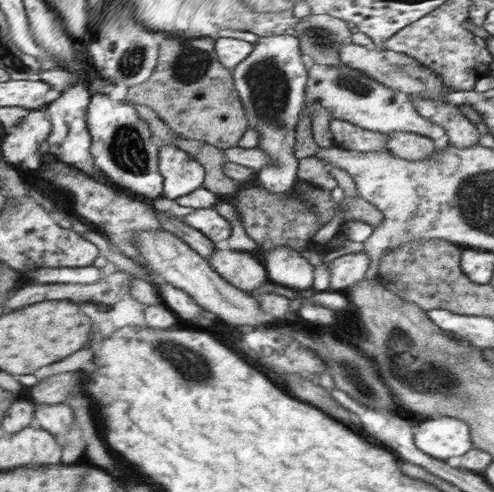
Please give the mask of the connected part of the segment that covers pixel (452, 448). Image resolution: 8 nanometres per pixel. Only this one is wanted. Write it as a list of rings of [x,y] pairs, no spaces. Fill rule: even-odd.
[[[436,417],[417,424],[414,445],[427,456],[445,461],[473,448],[470,426],[455,417]]]

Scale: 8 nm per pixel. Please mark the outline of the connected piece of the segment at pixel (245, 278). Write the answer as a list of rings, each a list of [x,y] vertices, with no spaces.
[[[215,249],[215,254],[208,258],[208,266],[224,282],[243,292],[253,290],[265,280],[263,266],[243,251]]]

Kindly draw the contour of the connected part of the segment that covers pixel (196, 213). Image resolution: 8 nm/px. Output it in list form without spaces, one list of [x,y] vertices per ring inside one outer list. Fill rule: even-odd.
[[[212,207],[195,209],[192,213],[181,216],[181,221],[187,223],[187,226],[198,230],[213,243],[225,240],[231,232],[229,222]]]

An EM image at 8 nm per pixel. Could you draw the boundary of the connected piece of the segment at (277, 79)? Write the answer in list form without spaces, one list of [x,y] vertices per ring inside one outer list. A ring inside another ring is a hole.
[[[279,35],[279,36],[259,36],[257,38],[257,42],[253,45],[254,50],[250,53],[249,56],[243,60],[242,63],[240,63],[237,67],[234,67],[232,71],[234,72],[234,82],[235,82],[235,88],[238,91],[239,96],[242,98],[242,105],[246,112],[246,120],[250,121],[251,130],[255,130],[257,134],[259,134],[259,143],[255,146],[257,150],[263,150],[269,158],[271,158],[271,163],[269,165],[263,165],[261,169],[257,171],[257,183],[262,185],[263,188],[266,188],[270,190],[272,193],[285,193],[285,191],[289,191],[289,189],[294,186],[294,183],[296,182],[296,166],[298,163],[298,159],[295,158],[293,155],[293,144],[295,144],[295,125],[297,124],[297,116],[299,115],[299,112],[301,112],[301,106],[303,106],[303,96],[305,96],[305,93],[303,93],[303,90],[305,88],[306,84],[306,73],[305,68],[300,60],[300,54],[301,50],[299,50],[299,40],[295,38],[295,36],[291,35]]]

